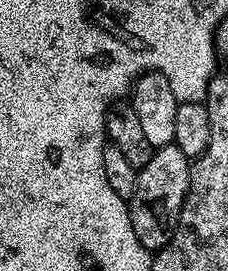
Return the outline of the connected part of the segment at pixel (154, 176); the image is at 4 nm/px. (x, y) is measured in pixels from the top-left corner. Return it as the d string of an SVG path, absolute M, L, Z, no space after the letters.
M174 143L171 145L161 145L153 148L150 155L150 163L146 163L136 174L136 186L134 195L128 201L128 214L130 223L134 227L134 235L142 247L150 251L159 251L167 241L176 234L176 224L180 218L180 212L186 199L186 191L190 183L190 158L182 155L182 151Z

